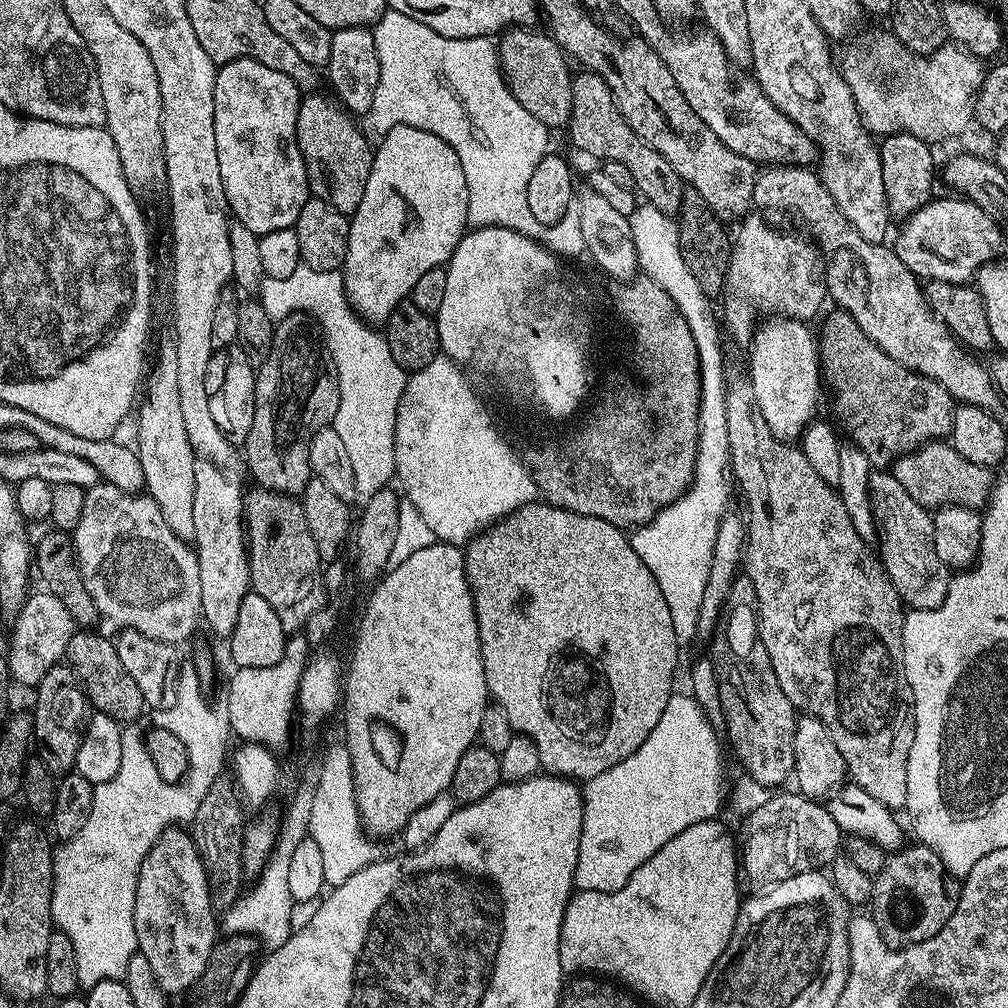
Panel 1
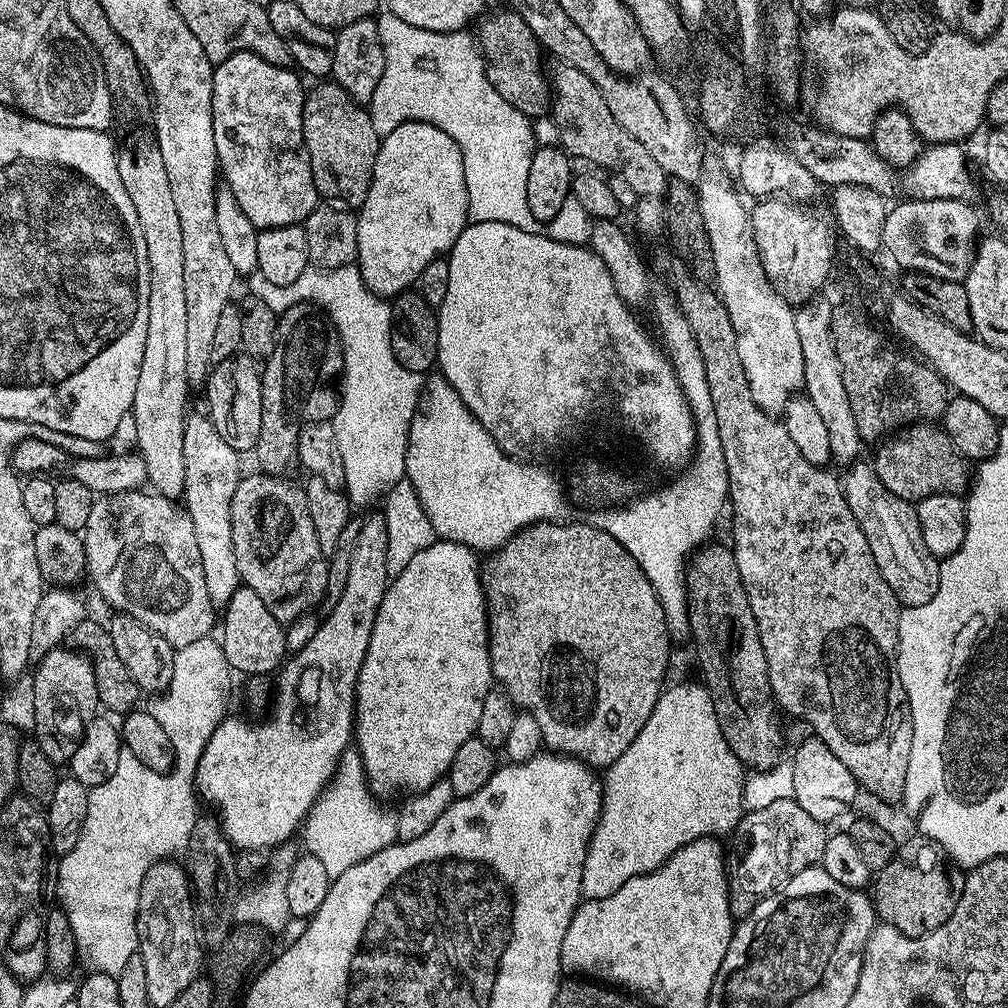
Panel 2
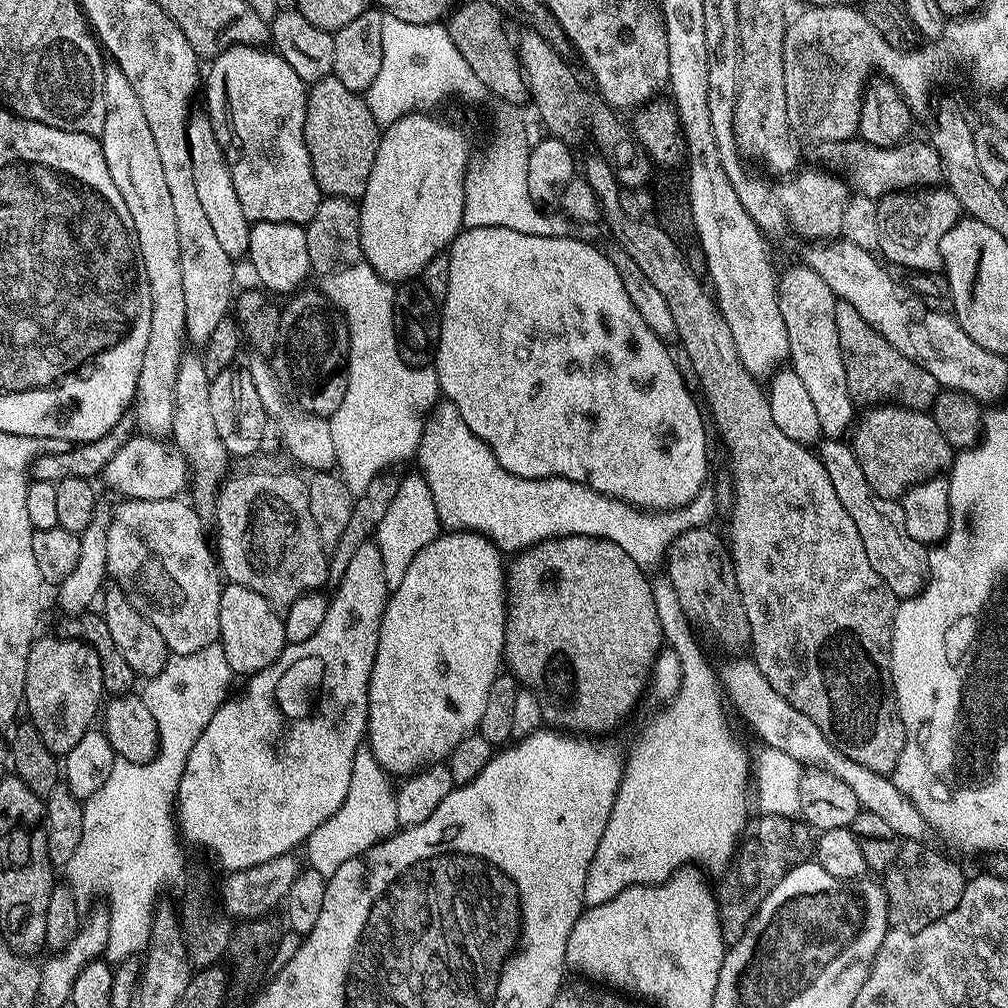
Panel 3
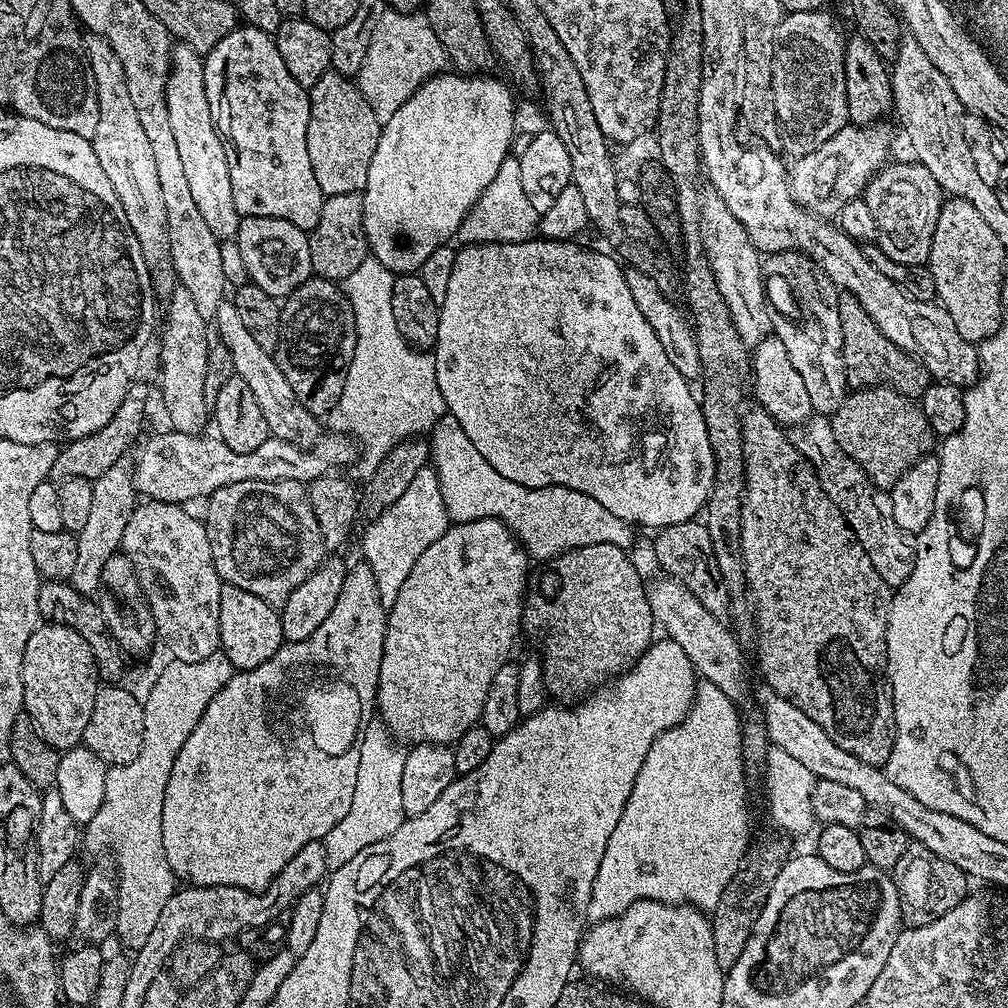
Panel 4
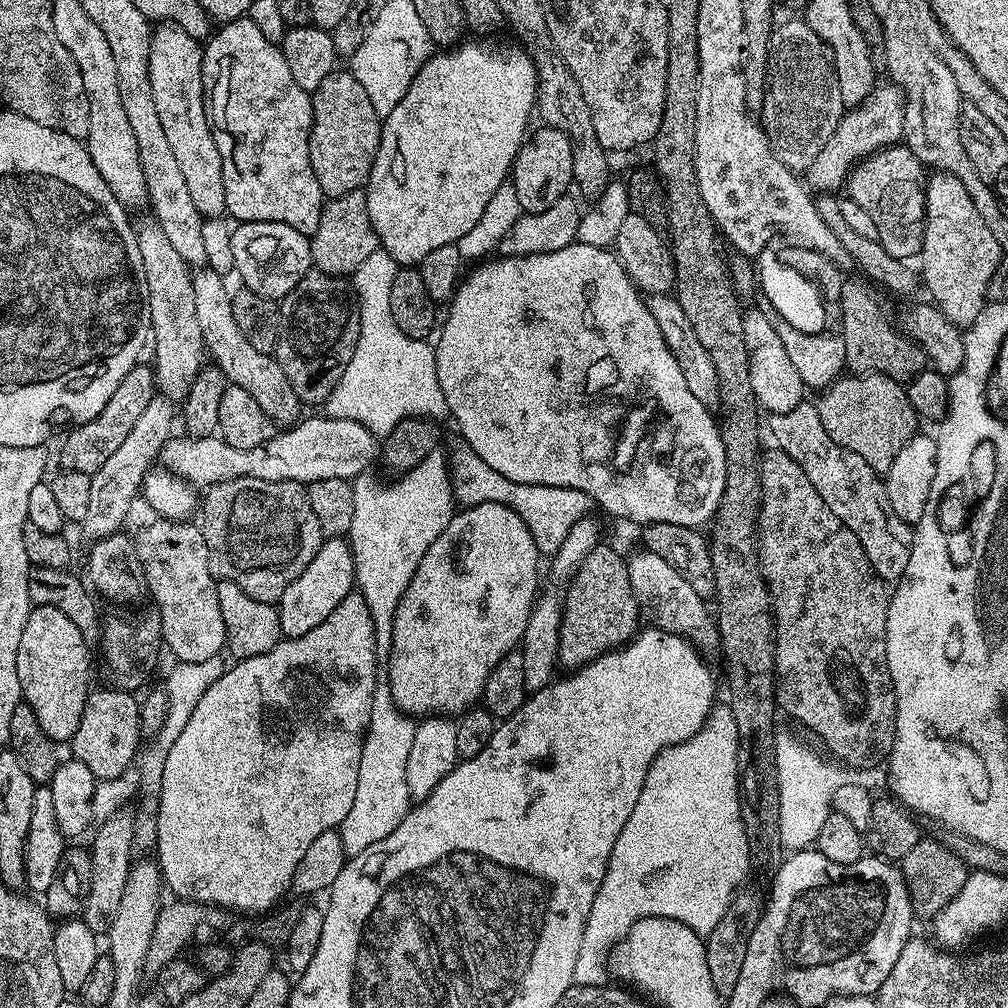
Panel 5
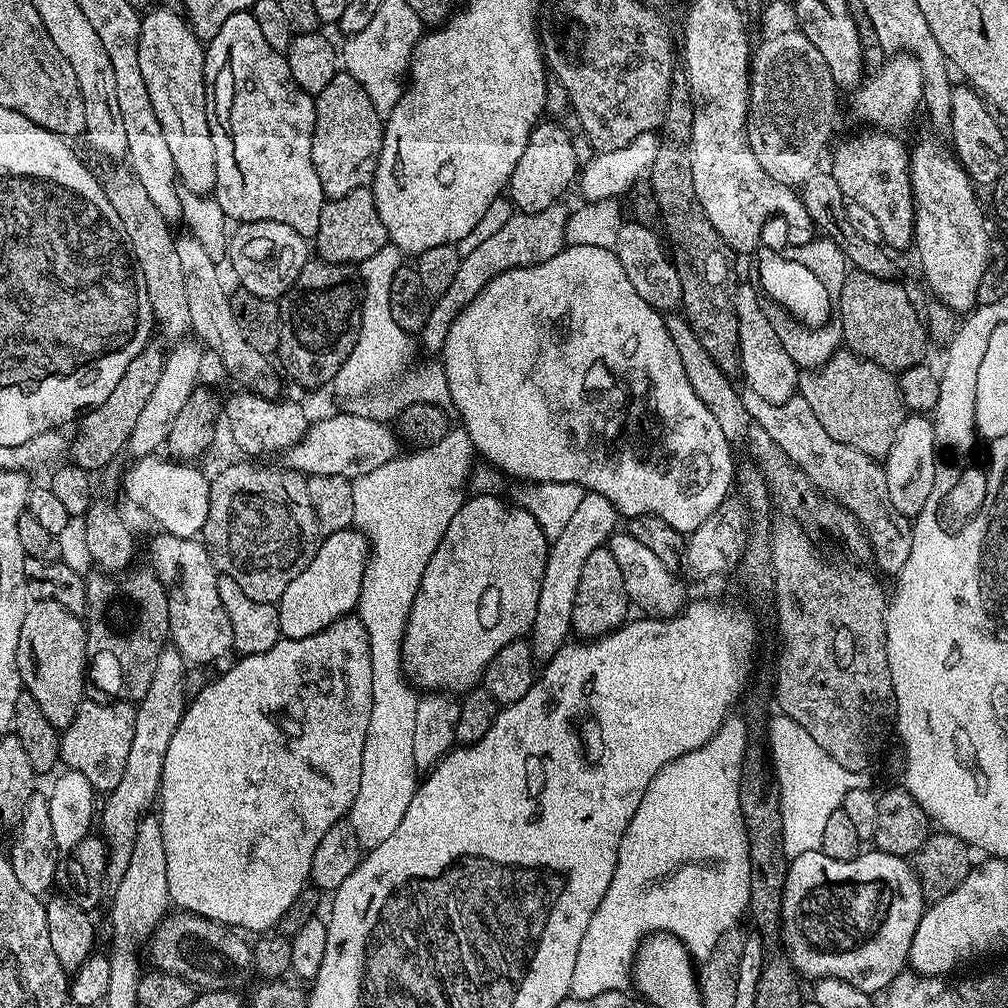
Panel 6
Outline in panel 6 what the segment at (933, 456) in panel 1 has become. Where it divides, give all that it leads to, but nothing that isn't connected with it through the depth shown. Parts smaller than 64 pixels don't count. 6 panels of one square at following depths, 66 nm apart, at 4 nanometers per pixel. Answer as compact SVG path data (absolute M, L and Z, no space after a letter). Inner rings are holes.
M847 350L835 351L811 370L813 372L799 373L798 392L806 398L818 422L822 422L822 430L826 430L834 442L854 446L854 450L862 450L862 454L873 458L887 456L906 415L897 377Z

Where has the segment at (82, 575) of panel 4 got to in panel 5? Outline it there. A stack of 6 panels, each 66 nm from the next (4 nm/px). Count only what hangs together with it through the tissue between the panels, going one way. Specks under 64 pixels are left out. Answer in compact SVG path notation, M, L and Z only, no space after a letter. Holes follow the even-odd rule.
M157 394L150 402L150 406L146 406L142 418L138 418L138 423L130 430L130 435L123 440L122 446L118 446L116 453L102 465L102 470L91 476L90 514L86 514L82 521L85 537L109 536L112 533L119 533L124 528L124 519L136 500L136 491L141 491L145 476L157 461L164 443L173 435L172 419L175 416L177 419L177 405L167 395Z

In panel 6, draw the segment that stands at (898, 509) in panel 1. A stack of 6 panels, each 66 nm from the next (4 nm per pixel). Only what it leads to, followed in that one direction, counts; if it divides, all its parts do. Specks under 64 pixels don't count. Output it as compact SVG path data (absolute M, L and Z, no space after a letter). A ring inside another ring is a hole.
M749 390L741 391L740 397L758 426L762 426L762 430L766 430L766 434L770 434L770 438L778 442L780 449L793 464L800 466L812 485L830 499L838 501L846 510L850 510L850 514L854 514L864 531L864 537L868 539L871 559L876 559L875 567L881 573L900 573L902 566L906 566L906 558L910 558L913 521L894 510L894 502L890 502L890 490L886 490L883 463L862 454L862 450L854 450L854 446L834 442L834 438L830 438L830 434L822 430L822 422L818 422L814 410L810 410L802 395L795 394L781 404L764 401Z

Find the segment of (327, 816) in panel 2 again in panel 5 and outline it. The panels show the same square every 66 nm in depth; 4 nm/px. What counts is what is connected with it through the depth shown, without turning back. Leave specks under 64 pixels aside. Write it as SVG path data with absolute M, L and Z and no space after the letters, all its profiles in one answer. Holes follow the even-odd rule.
M377 687L372 699L368 732L364 735L362 746L362 762L358 766L358 790L354 793L354 806L350 806L350 814L339 826L340 840L344 843L345 853L355 854L366 850L366 846L374 846L374 842L382 842L389 834L394 834L410 811L410 799L406 786L406 756L410 751L410 744L414 741L417 721L407 712L401 712L400 707L392 700L387 687Z

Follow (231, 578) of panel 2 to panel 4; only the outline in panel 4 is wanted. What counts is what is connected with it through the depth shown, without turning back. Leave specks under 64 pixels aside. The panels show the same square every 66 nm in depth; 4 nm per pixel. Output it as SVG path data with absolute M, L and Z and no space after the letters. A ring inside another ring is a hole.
M179 286L173 287L170 295L167 297L168 300L168 309L163 309L162 312L162 327L159 329L158 332L158 340L160 336L160 396L164 399L164 408L168 411L168 420L173 429L177 432L181 432L182 434L190 434L191 436L198 436L201 435L205 431L204 428L207 426L209 427L210 424L210 406L206 402L206 396L204 394L205 384L206 384L206 354L208 353L208 345L210 343L210 337L208 337L208 332L210 336L210 328L206 325L206 317L201 314L198 310L198 306L194 306L194 298L190 298L190 290L186 290L185 288L181 288Z

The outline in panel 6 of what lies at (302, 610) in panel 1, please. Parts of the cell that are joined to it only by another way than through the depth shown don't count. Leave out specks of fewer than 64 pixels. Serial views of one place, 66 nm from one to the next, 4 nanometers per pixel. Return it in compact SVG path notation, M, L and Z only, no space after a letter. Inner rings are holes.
M244 462L248 464L232 464L229 468L224 468L215 477L210 480L210 514L206 514L206 526L202 533L202 543L208 550L208 557L212 559L212 565L221 576L229 576L234 578L234 582L238 582L238 586L242 586L242 591L249 598L254 598L254 602L266 602L267 604L276 604L282 598L282 594L286 594L286 586L290 586L290 582L294 582L294 578L298 578L298 574L302 574L302 570L306 570L306 566L310 566L310 558L314 558L314 554L318 550L322 539L322 533L318 526L318 518L314 514L314 506L310 506L310 494L306 494L307 479L303 472L294 472L291 468L277 466L277 468L259 468L259 463Z

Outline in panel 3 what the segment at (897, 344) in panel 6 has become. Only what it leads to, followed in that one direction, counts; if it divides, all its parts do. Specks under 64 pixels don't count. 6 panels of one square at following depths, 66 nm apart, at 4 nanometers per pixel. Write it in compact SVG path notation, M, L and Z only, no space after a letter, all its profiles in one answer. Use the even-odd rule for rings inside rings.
M837 300L834 310L838 342L844 356L846 382L849 383L850 398L856 406L879 406L886 403L899 404L902 408L928 410L935 405L936 395L942 391L940 383L918 362L906 358L902 350L894 350L854 306Z

